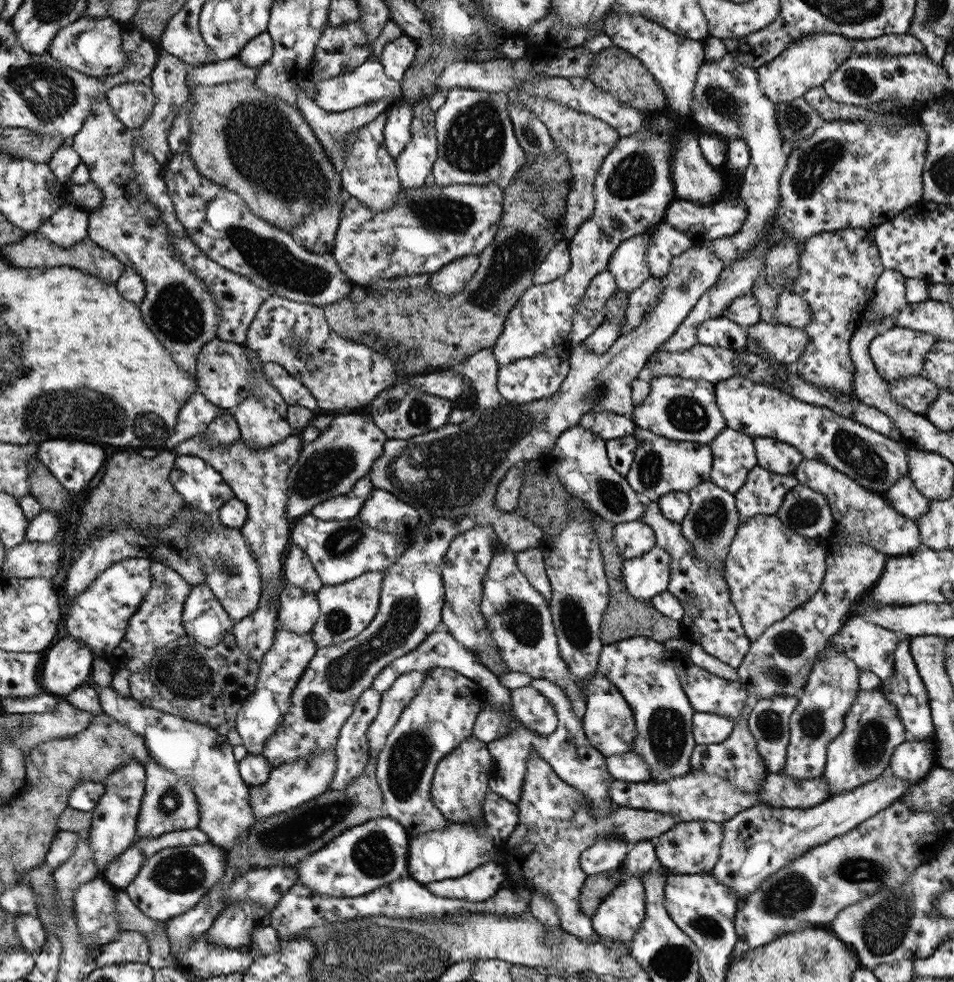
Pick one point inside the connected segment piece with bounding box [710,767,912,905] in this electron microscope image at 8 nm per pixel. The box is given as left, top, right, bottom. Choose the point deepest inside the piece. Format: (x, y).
(756, 843)

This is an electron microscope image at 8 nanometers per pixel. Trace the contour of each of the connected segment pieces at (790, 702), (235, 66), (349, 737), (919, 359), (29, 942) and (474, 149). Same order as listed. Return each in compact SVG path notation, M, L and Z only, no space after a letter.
M798 695L760 699L749 715L749 731L756 739L768 773L780 773L783 770L789 745L789 718L798 701Z
M232 58L189 67L188 81L189 84L199 84L200 86L224 84L240 80L240 78L246 78L246 80L254 82L257 72L257 68L242 64L239 58Z
M372 687L366 689L361 694L356 708L354 708L353 713L349 716L349 720L345 722L345 726L340 732L337 747L335 748L337 751L337 770L331 785L331 788L334 790L344 790L351 782L354 782L370 761L368 730L372 722L376 720L380 709L381 693L381 691Z
M894 326L892 329L876 335L876 338L870 342L870 357L878 375L886 383L892 383L898 379L922 376L926 354L930 352L936 342L937 340L932 334Z
M35 913L18 915L16 922L15 929L21 939L22 949L37 957L45 949L45 944L48 941L44 922Z
M454 88L436 112L438 156L431 180L438 186L498 183L505 189L525 167L528 155L518 143L505 93Z

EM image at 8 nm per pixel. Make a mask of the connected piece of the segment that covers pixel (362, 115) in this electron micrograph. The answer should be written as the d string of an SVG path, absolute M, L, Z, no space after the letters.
M300 88L296 102L296 107L304 115L305 121L313 127L314 134L318 136L318 141L322 143L321 147L329 155L330 162L333 163L333 167L337 172L341 172L347 159L348 135L350 135L350 133L356 133L359 128L370 124L370 121L374 120L379 114L390 109L393 105L394 102L389 102L389 100L383 100L382 98L376 102L360 106L357 109L333 113L320 108L315 101L308 98Z

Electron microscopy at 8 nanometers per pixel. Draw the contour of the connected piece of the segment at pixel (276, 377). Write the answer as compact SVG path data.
M274 364L274 368L268 368L270 372L266 374L266 378L280 390L280 394L284 398L284 401L288 406L299 405L315 411L318 407L318 402L310 390L306 386L302 385L298 378L292 378L290 373L284 368L280 368L280 365Z

